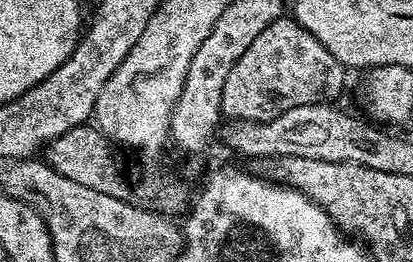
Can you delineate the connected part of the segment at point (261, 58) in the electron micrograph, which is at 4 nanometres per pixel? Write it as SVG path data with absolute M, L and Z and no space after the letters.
M283 16L262 30L234 64L222 92L221 113L227 119L270 121L296 106L334 100L347 76L343 65L329 54L310 31Z

